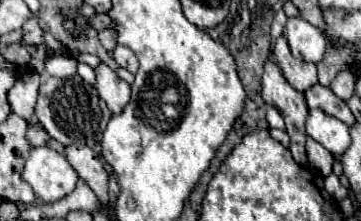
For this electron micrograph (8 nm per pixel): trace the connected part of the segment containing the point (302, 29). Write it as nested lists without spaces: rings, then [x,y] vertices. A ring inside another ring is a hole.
[[[289,17],[283,35],[297,59],[311,63],[319,63],[323,59],[327,45],[325,35],[321,35],[321,29],[307,23],[303,17]]]

